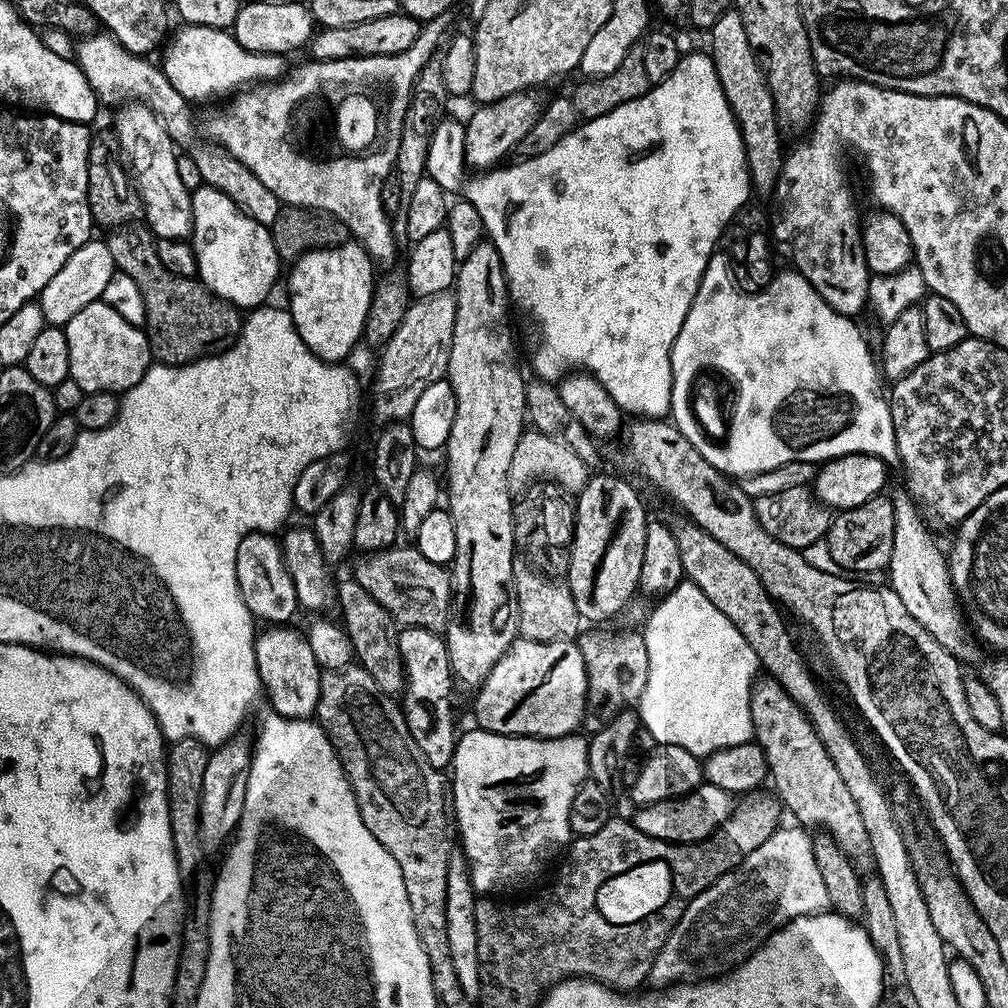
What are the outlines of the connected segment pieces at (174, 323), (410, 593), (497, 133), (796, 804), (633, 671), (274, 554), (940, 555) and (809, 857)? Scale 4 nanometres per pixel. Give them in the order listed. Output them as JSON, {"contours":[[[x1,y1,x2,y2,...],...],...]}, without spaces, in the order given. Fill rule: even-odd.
{"contours":[[[144,222,122,224,107,233,110,258,119,271,130,274,146,302,148,344,152,355,161,364,192,364,209,354,219,354,240,335,241,309,230,301,215,296,196,278,170,274,158,259,157,237]],[[393,546,382,548,379,552,366,552,357,555,356,565,351,575,372,595,396,620,397,625,405,628,425,628,431,632,443,633,448,626,448,618,452,607,452,577,449,569,438,562,430,562,430,558,422,558,415,546,400,548]],[[532,90,515,92,506,98,473,107,472,117,464,124,465,162,469,169,491,170,519,149,522,138,530,134,542,111,542,100,536,94]],[[757,679,752,685,750,714,752,734,755,743,760,744,766,754,768,775,775,795,779,796,787,815,789,812,796,819,793,821,797,825,808,830,823,830,833,836,847,856,867,857,870,842,866,838,866,826,862,826,858,806,846,791,833,759,826,752,826,746,822,746,822,738,814,734,814,726,810,726,804,711,797,706,794,698,790,698,790,694,786,694,786,690,782,690,779,682,764,679]],[[581,631,578,643,582,650,582,662,586,662,588,693,584,703,585,733,602,730,619,712,631,709,637,703,646,686,648,677,648,655,646,642,636,632,588,632]],[[251,532,238,542,236,551,236,577,242,602,252,611,257,621,268,620,269,625,284,626,295,612,298,612,294,582,286,568,281,541,270,532]],[[896,488,890,492,890,499,894,506,894,550,890,550,890,562,886,569,890,587,902,598,902,606,906,606,906,614,918,622,918,626,926,629,939,644,953,656,964,658,968,652,968,636,964,633,964,624,960,621,960,608,956,605,956,592,952,589,953,573,948,570,948,558,945,549,940,549,932,541,932,534,924,525,912,496,904,488]],[[781,826,750,858,698,894,666,938,650,973,651,983,671,986,711,980,748,959,773,932,799,916,814,916,829,907,826,885,814,860,812,836,803,827]]]}

